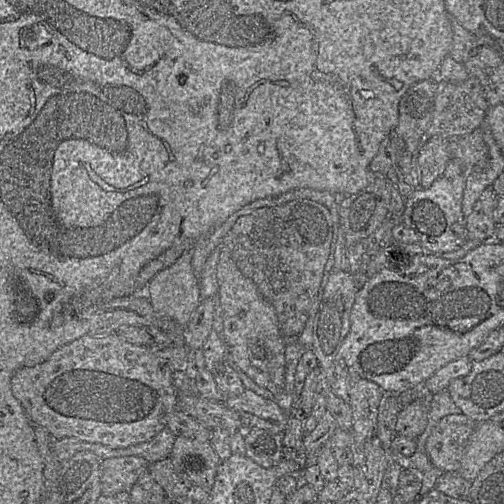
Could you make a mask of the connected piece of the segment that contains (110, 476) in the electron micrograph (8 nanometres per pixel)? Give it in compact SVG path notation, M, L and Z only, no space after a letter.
M123 456L101 460L100 482L102 494L113 496L129 492L150 463L143 457Z

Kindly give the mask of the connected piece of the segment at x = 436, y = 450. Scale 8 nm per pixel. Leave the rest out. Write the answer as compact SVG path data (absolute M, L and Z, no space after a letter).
M464 414L447 415L433 428L425 450L432 464L443 472L458 472L477 423Z

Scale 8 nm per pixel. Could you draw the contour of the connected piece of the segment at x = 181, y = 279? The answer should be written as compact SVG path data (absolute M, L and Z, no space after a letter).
M183 253L171 266L159 271L147 284L143 291L156 313L167 317L181 326L185 326L201 300L199 277L196 276L192 264L193 254Z

